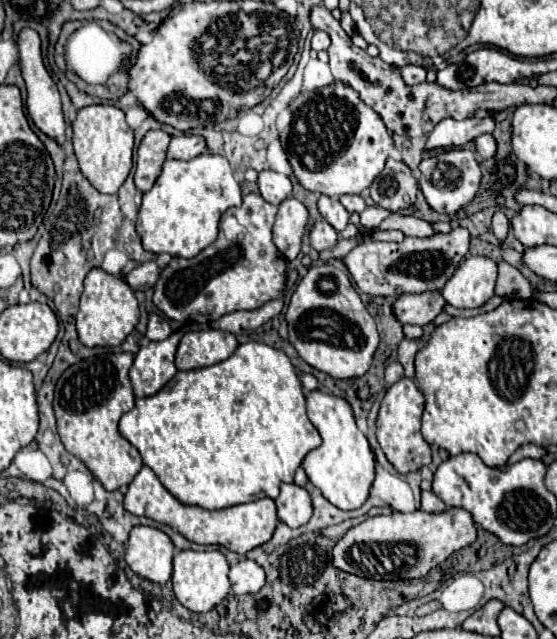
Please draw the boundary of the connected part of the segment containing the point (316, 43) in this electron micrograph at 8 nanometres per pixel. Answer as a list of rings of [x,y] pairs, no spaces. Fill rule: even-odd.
[[[316,30],[314,38],[312,38],[312,50],[320,52],[320,50],[328,50],[328,46],[330,46],[330,36],[326,32]]]

